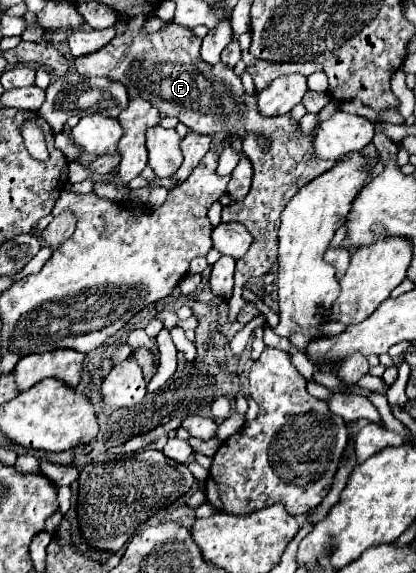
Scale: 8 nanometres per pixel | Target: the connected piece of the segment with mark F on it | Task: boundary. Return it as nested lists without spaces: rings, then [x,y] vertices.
[[[129,18],[127,30],[113,38],[107,46],[85,58],[73,58],[73,64],[83,76],[107,76],[121,82],[129,98],[145,98],[159,108],[161,116],[175,116],[189,130],[199,134],[225,132],[239,136],[243,142],[243,154],[251,160],[255,176],[249,194],[241,202],[233,202],[223,208],[223,222],[241,222],[255,238],[249,252],[235,266],[235,290],[229,304],[229,322],[235,322],[245,300],[241,298],[243,284],[249,278],[265,276],[277,262],[277,230],[281,224],[281,212],[287,202],[319,174],[331,170],[335,160],[321,160],[313,154],[313,136],[299,132],[299,122],[289,114],[277,118],[265,118],[257,110],[257,92],[243,92],[241,78],[233,68],[223,62],[209,66],[201,60],[201,38],[191,28],[169,24],[163,32],[145,32],[143,26],[149,18]]]

